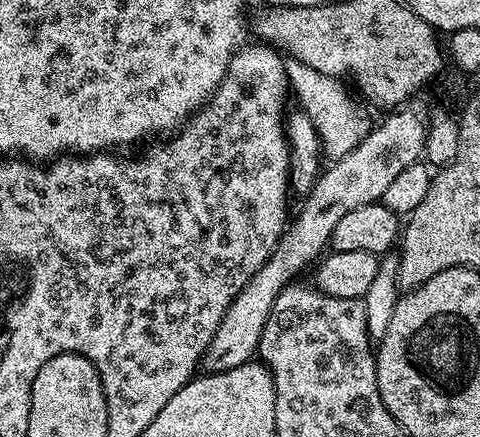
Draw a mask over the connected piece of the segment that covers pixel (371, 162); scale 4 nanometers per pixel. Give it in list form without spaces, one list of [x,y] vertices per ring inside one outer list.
[[[406,107],[384,115],[387,117],[376,128],[372,127],[351,153],[328,163],[320,171],[314,187],[302,199],[304,202],[299,213],[296,216],[294,213],[290,224],[283,229],[279,245],[231,303],[221,326],[217,328],[217,334],[213,336],[213,342],[203,355],[201,368],[204,373],[224,372],[233,370],[233,366],[252,363],[259,351],[265,322],[269,322],[273,302],[277,302],[281,290],[298,277],[295,276],[298,272],[311,263],[314,265],[324,255],[331,243],[333,230],[337,230],[337,222],[341,222],[349,210],[357,210],[357,206],[380,203],[393,178],[397,178],[405,166],[413,166],[424,155],[427,142],[425,116],[423,120],[417,109]]]

